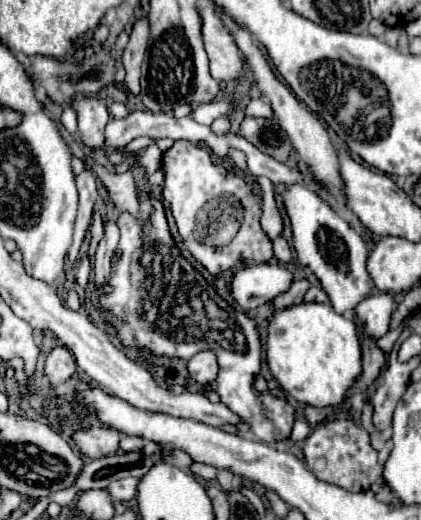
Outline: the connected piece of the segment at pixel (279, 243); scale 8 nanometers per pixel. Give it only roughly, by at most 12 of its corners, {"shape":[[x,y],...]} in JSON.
{"shape":[[276,237],[274,257],[280,263],[290,263],[292,253],[284,237]]}

